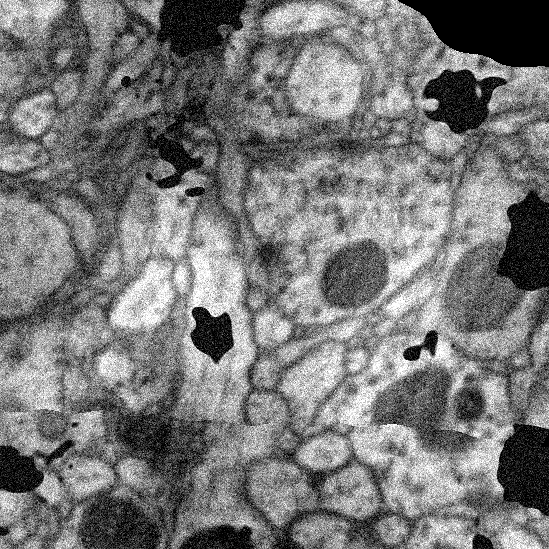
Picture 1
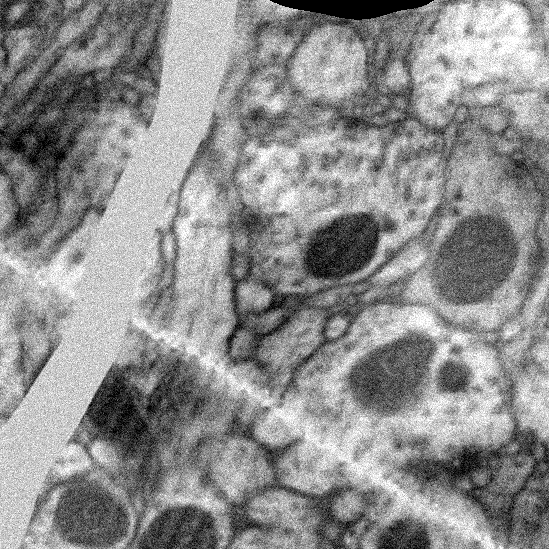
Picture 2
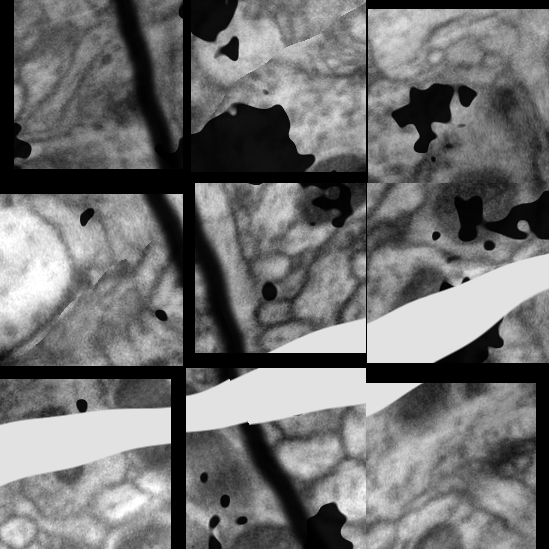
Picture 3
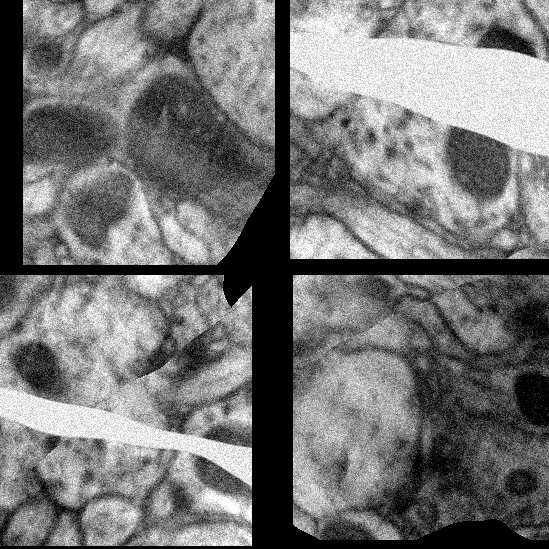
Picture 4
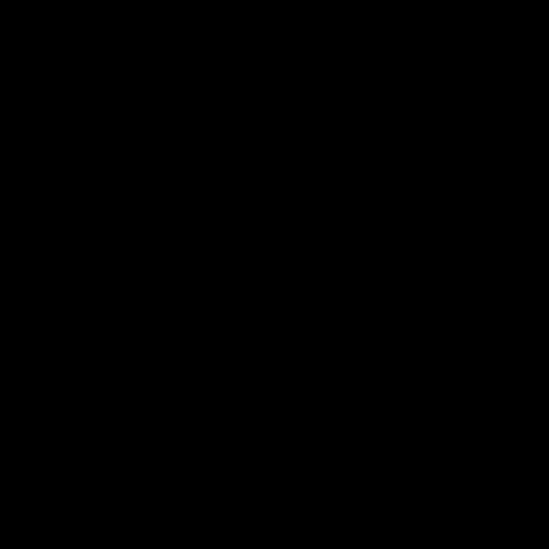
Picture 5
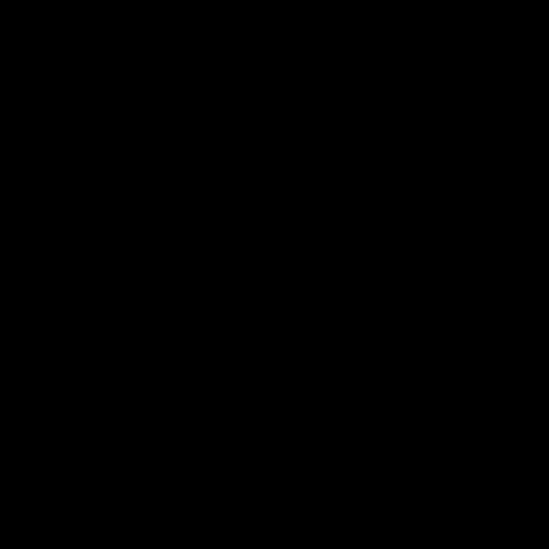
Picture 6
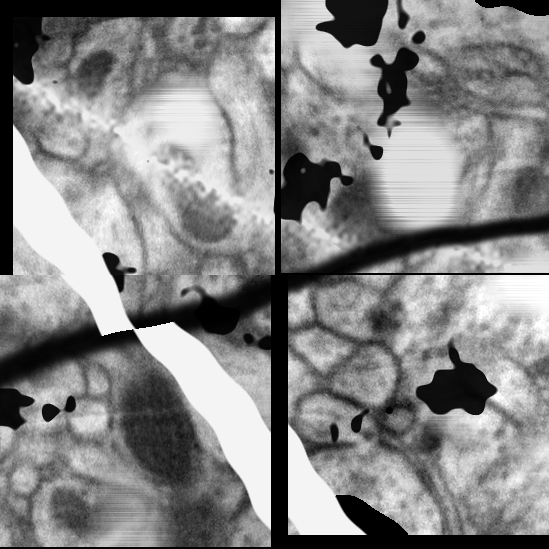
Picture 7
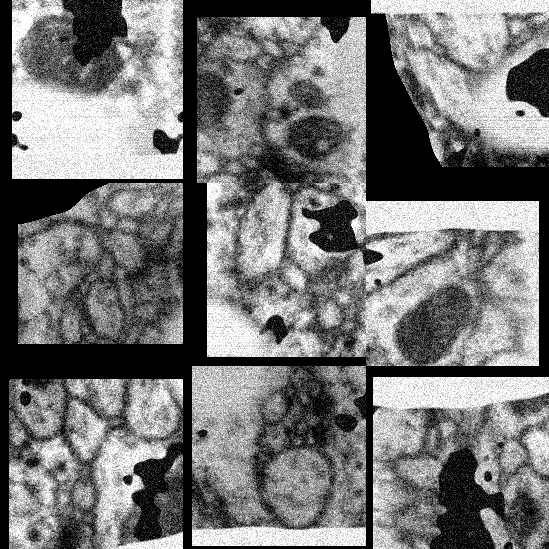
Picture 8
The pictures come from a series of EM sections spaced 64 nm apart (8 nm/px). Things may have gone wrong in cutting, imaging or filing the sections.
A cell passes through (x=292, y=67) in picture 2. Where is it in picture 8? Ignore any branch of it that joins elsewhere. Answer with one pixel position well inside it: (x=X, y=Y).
(x=295, y=482)

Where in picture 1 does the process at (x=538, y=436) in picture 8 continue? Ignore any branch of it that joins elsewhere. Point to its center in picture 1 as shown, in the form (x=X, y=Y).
(x=84, y=476)

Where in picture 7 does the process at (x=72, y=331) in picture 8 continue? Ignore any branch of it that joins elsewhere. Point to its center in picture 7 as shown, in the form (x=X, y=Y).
(x=516, y=61)

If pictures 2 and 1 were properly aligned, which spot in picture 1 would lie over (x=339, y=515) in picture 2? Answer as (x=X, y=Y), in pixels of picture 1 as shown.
(x=381, y=538)

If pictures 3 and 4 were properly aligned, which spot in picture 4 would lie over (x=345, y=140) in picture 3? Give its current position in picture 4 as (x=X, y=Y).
(x=467, y=32)

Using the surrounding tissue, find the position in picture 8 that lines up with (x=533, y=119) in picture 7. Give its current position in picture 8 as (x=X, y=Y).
(x=126, y=281)

